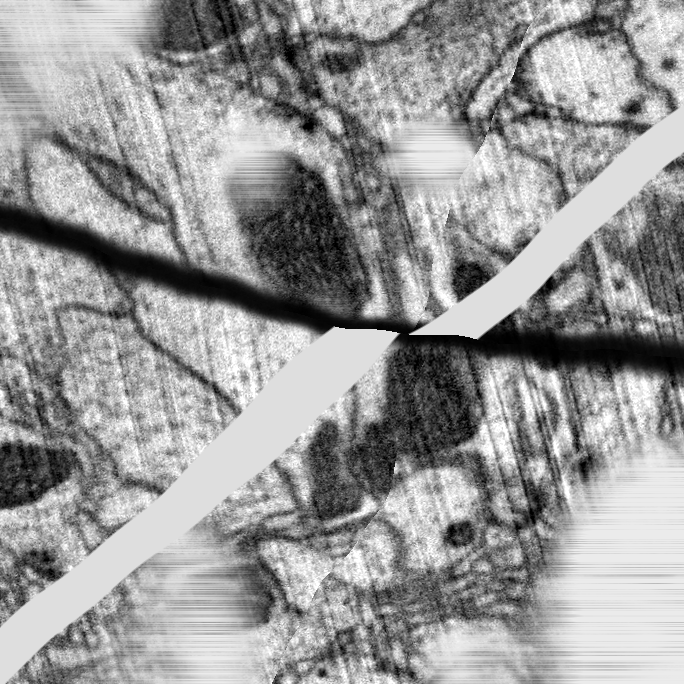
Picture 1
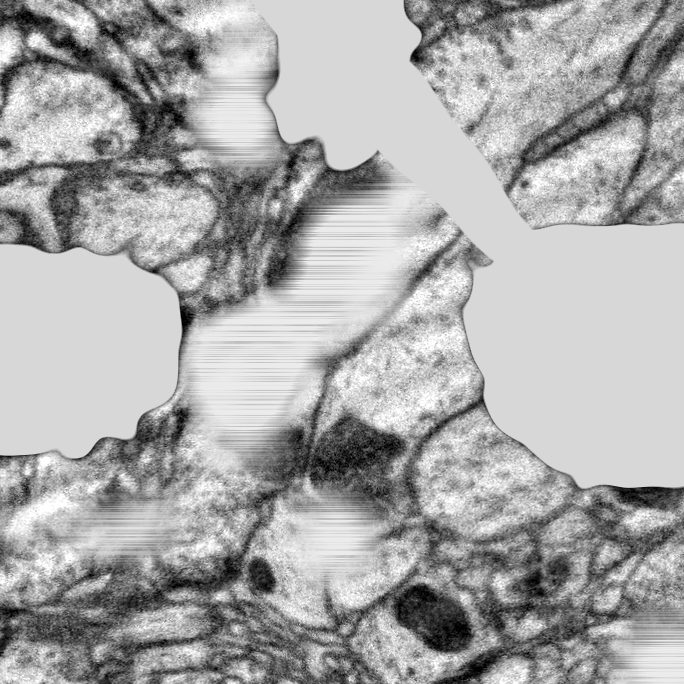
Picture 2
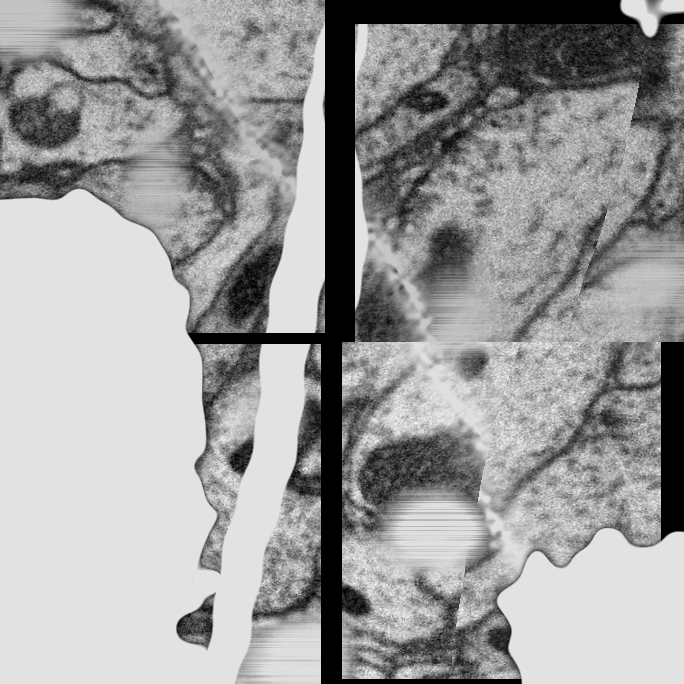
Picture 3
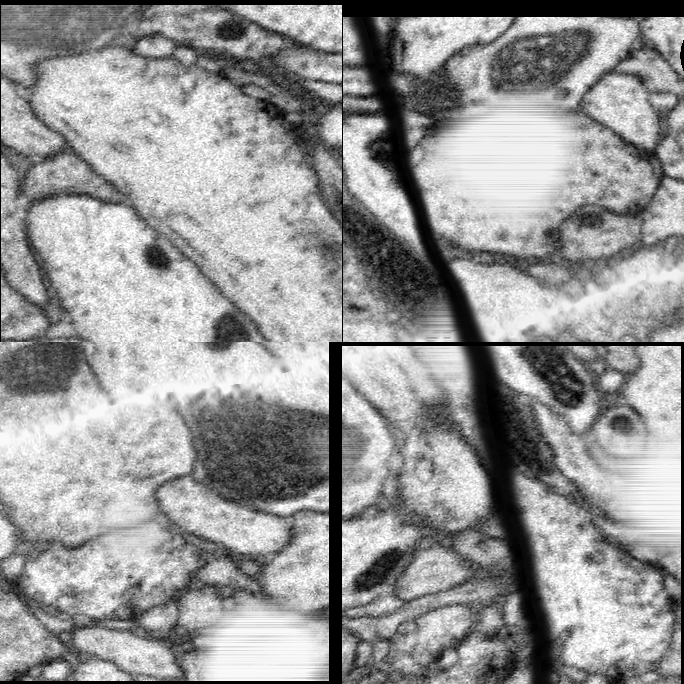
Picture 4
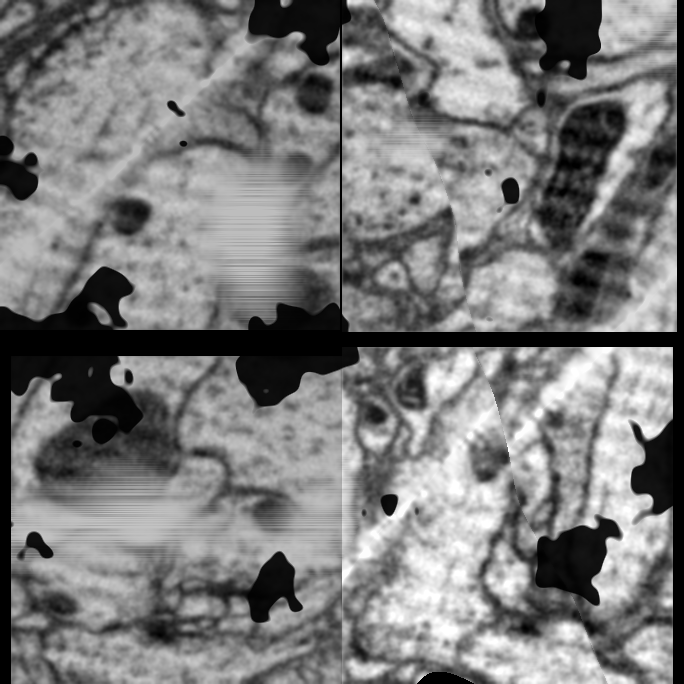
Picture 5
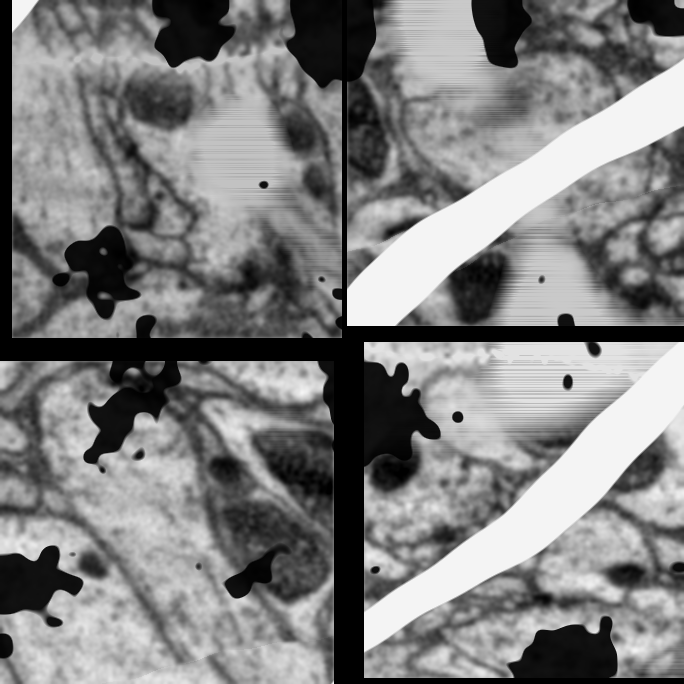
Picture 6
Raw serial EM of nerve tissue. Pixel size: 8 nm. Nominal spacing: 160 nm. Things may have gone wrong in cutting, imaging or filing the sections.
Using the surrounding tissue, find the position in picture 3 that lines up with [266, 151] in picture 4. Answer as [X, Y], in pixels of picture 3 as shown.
[445, 229]

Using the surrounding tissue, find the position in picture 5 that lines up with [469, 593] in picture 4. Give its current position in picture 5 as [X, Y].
[612, 622]

